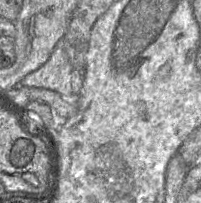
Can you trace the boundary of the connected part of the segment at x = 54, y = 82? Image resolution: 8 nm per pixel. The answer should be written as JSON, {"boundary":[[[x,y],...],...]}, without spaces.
{"boundary":[[[60,39],[48,60],[37,70],[27,74],[20,86],[38,87],[55,91],[65,98],[74,98],[71,88],[72,65],[65,50],[65,40]]]}

